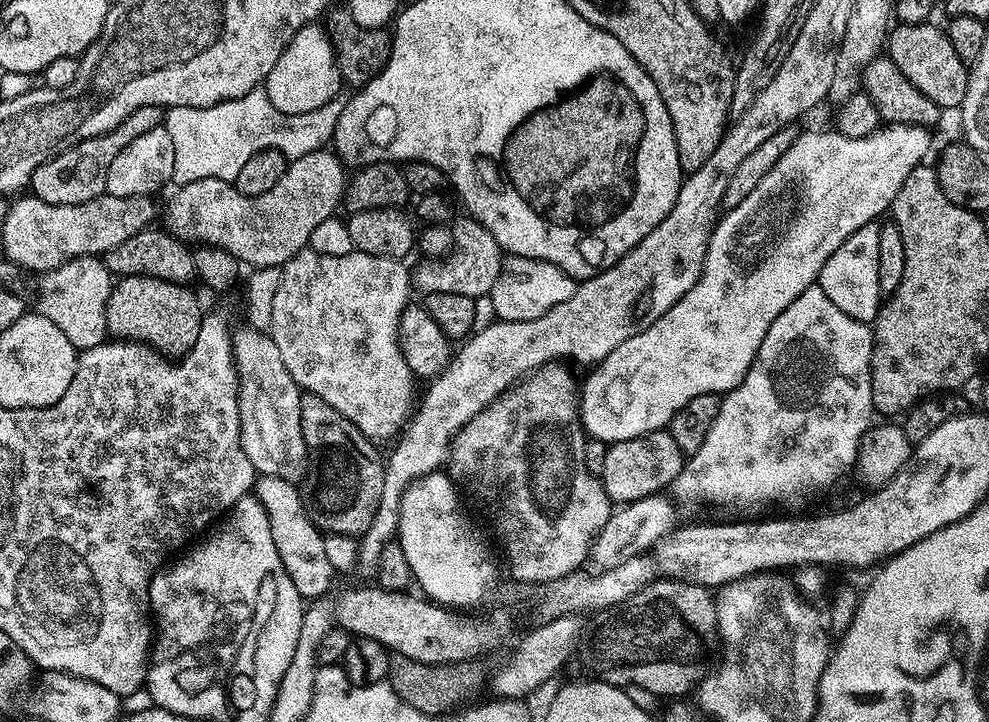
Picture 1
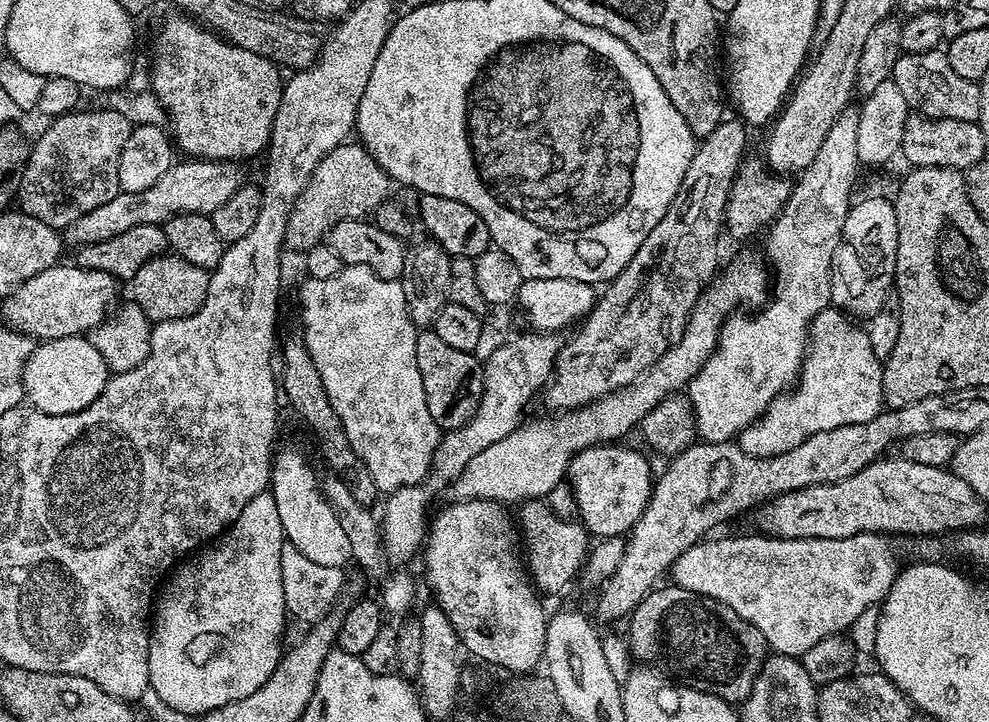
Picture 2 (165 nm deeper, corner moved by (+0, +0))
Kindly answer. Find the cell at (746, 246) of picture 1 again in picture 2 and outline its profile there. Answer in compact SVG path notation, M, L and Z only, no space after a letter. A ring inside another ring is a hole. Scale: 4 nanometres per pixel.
M740 256L733 264L725 268L723 265L712 277L711 284L705 287L694 310L689 314L682 338L665 350L658 362L654 362L654 366L639 380L583 408L553 415L553 420L521 423L520 427L506 434L502 442L486 446L486 450L481 450L475 458L466 462L466 470L462 470L462 474L458 474L458 478L450 485L451 499L456 502L491 500L505 506L516 506L526 500L548 498L559 486L560 479L565 479L568 463L576 453L605 442L619 441L616 440L619 436L626 435L631 428L635 429L658 402L672 393L679 393L692 381L694 374L702 370L720 343L720 331L725 320L737 310L756 310L767 301L770 295L770 272L761 264Z

